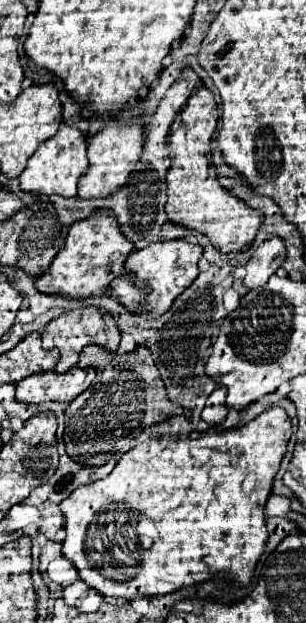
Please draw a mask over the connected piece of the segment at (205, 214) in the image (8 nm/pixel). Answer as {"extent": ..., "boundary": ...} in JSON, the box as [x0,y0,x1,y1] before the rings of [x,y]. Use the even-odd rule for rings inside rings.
{"extent":[167,86,263,252],"boundary":[[[201,86],[181,110],[181,126],[169,138],[171,166],[167,172],[167,218],[175,224],[205,234],[221,252],[235,252],[253,242],[263,224],[263,214],[247,206],[231,190],[219,186],[211,156],[211,138],[217,128],[217,102],[209,88]]]}

